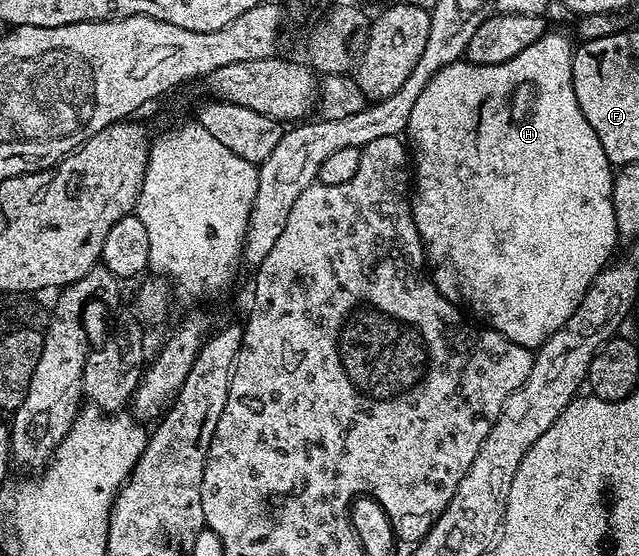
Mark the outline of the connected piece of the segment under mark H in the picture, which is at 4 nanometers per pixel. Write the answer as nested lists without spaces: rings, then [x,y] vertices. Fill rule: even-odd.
[[[546,33],[541,39],[534,41],[534,45],[526,45],[526,49],[518,53],[518,57],[502,61],[502,65],[478,65],[461,61],[446,65],[438,73],[434,73],[414,104],[406,132],[410,155],[414,160],[414,190],[410,195],[412,216],[420,240],[424,242],[432,284],[436,286],[438,293],[442,293],[442,297],[446,297],[446,301],[456,304],[473,320],[502,333],[502,337],[514,341],[514,345],[529,349],[540,347],[555,331],[562,329],[566,321],[570,321],[570,313],[574,313],[574,309],[582,305],[582,297],[586,297],[586,289],[590,289],[594,277],[598,277],[598,273],[609,266],[613,258],[612,250],[616,247],[616,239],[618,240],[612,200],[614,165],[606,157],[602,141],[598,141],[598,133],[590,129],[590,121],[586,121],[578,105],[578,97],[574,97],[574,43],[564,35],[552,34]]]

